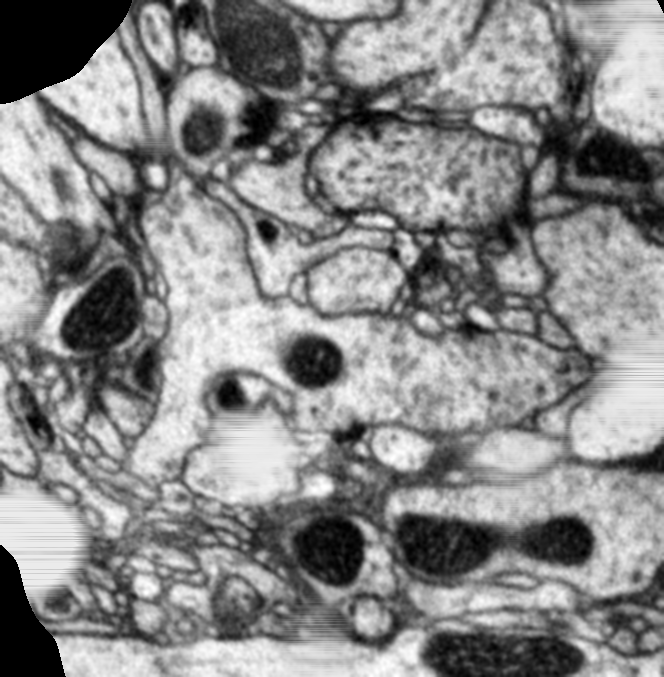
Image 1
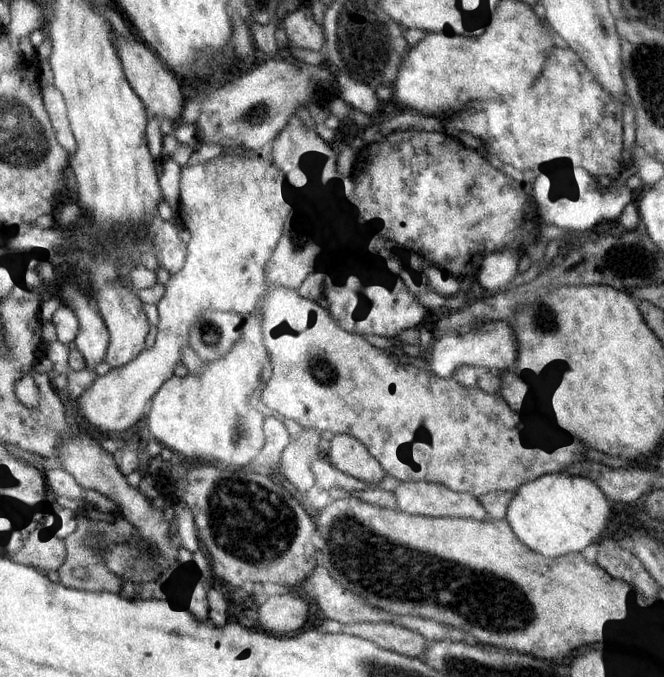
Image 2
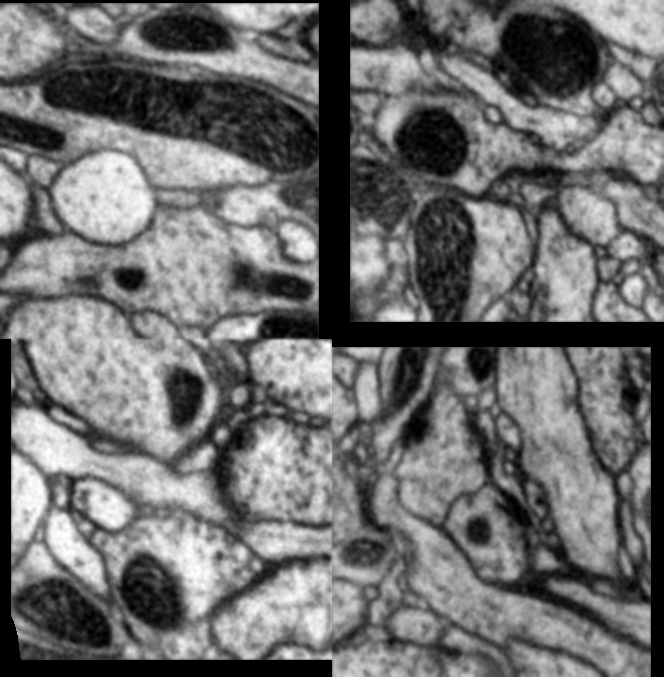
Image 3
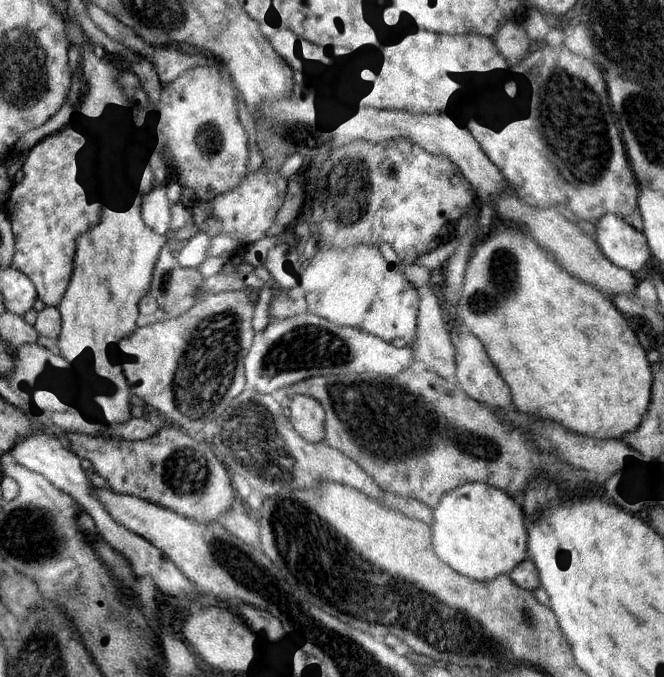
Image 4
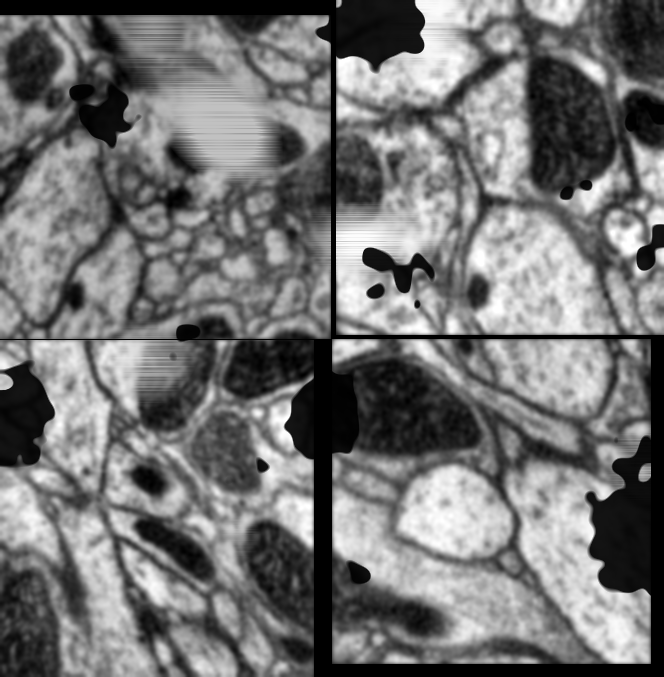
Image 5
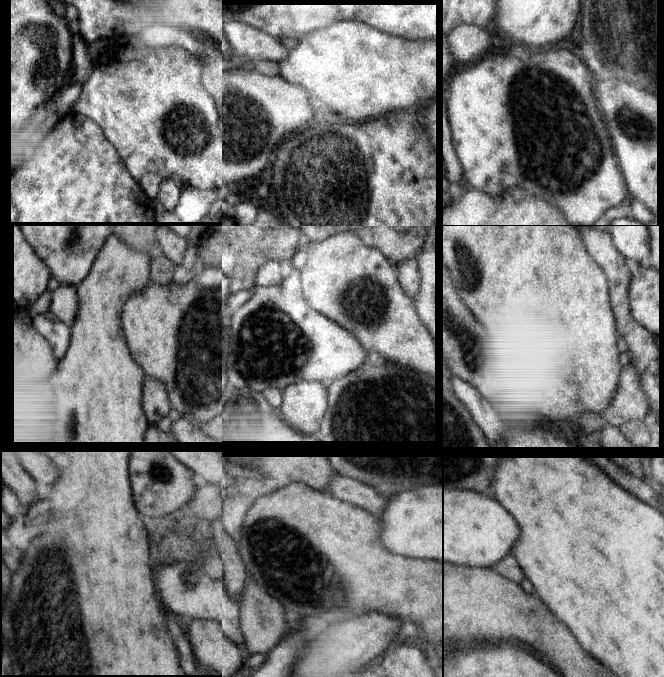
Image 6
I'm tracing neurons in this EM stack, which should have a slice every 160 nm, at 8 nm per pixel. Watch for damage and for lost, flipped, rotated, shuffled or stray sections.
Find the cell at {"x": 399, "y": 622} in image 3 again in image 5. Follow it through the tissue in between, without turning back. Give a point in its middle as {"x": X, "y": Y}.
{"x": 279, "y": 71}

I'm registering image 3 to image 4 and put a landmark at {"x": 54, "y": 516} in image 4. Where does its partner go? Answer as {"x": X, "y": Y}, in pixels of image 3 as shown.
{"x": 552, "y": 72}

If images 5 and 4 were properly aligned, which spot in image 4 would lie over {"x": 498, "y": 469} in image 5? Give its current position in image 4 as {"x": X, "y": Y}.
{"x": 506, "y": 485}

